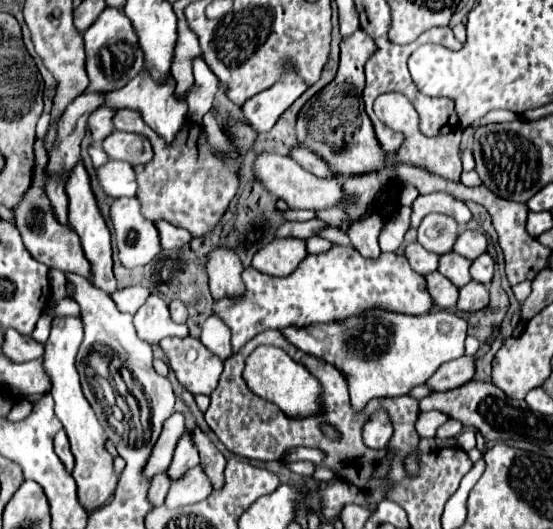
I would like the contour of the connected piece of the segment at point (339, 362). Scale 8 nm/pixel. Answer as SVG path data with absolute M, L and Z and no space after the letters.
M372 309L356 315L346 323L312 325L304 329L282 329L284 337L318 359L332 363L344 373L350 385L350 403L354 411L362 411L372 397L406 395L412 387L422 385L442 363L462 357L466 337L466 321L454 313L438 311L426 315L398 315Z

